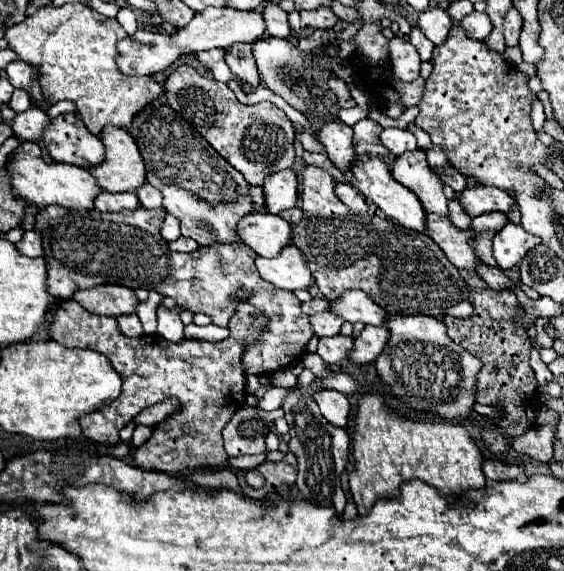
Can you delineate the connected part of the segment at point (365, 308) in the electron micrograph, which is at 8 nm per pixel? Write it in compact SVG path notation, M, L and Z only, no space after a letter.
M349 290L343 292L337 300L329 300L329 312L335 312L347 322L363 322L363 324L373 324L373 326L383 326L385 320L389 318L387 312L383 312L381 306L377 306L365 292L361 290Z

